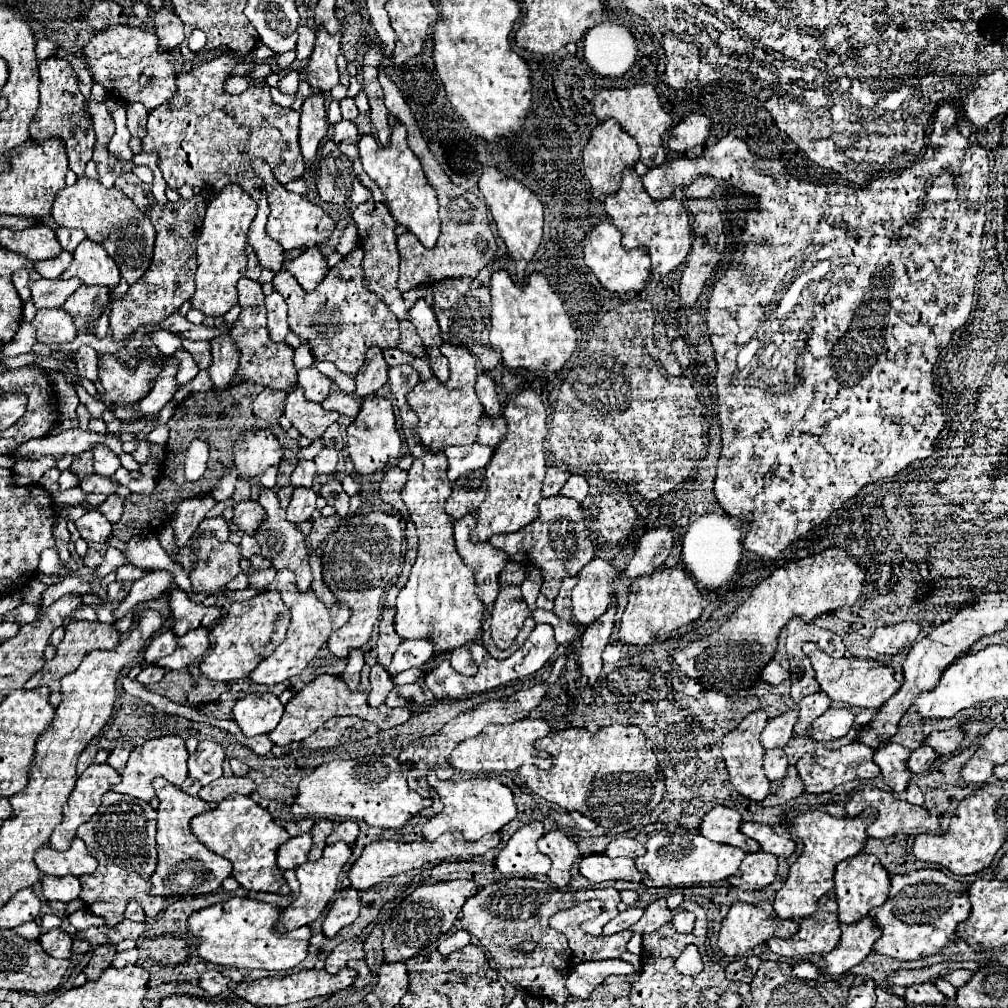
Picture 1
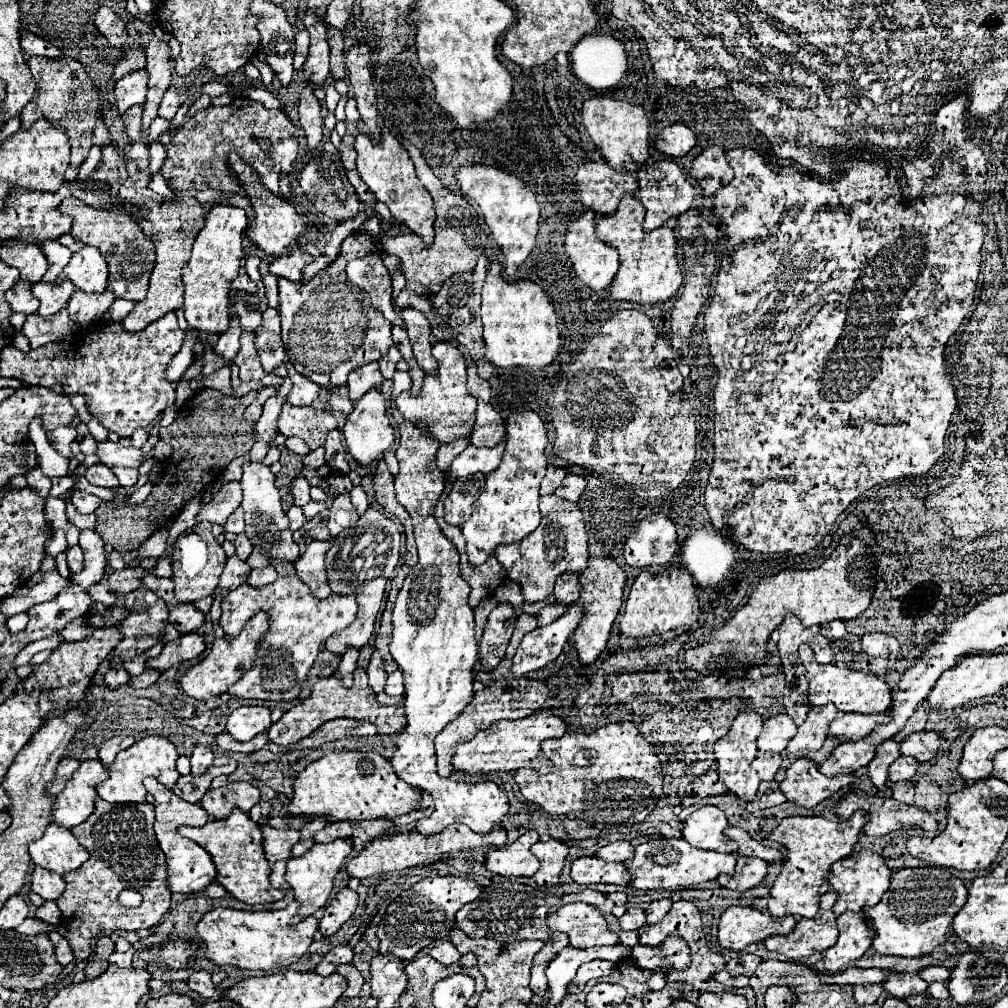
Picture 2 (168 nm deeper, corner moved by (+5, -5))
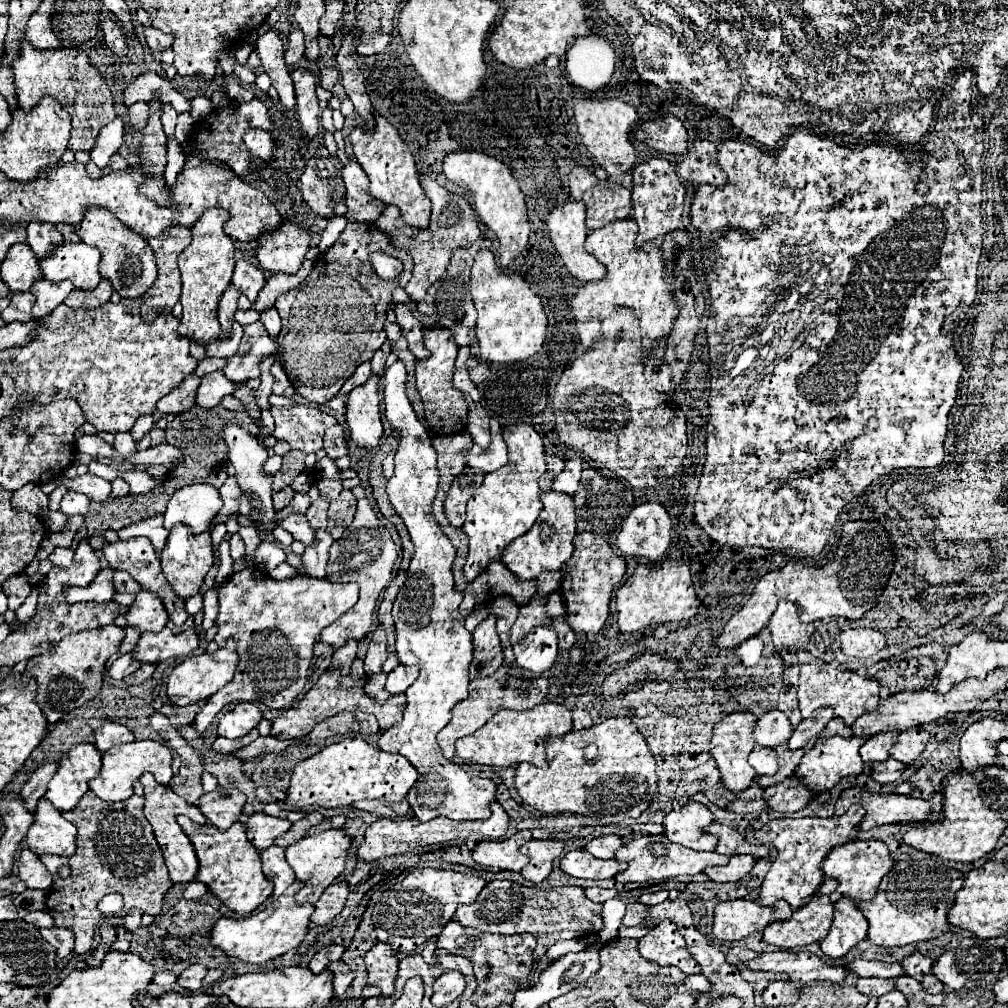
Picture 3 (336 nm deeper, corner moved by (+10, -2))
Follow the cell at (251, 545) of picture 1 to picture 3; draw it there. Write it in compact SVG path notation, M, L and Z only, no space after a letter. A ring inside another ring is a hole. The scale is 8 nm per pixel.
M234 533L230 537L230 553L232 553L232 559L242 559L244 557L244 541L238 533Z

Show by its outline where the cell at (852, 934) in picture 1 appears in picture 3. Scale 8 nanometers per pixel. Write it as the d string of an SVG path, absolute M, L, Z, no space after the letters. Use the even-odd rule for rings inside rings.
M840 899L834 903L834 921L830 927L830 933L824 941L820 941L820 947L826 957L840 959L844 957L856 943L866 939L868 921L856 907L852 899Z

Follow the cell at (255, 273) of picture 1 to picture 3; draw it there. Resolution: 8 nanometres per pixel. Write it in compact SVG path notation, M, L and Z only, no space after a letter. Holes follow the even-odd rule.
M238 259L236 261L236 269L234 269L234 275L232 275L232 287L236 287L238 291L242 291L252 303L256 301L258 297L258 291L262 289L264 285L264 275L260 269L256 269L254 265L246 263L244 259Z

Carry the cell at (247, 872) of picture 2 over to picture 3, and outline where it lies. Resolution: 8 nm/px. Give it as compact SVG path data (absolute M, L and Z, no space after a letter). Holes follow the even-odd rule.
M178 817L180 827L190 837L196 855L198 855L198 881L206 883L208 889L224 901L224 905L238 915L246 917L254 909L258 909L262 903L266 903L272 895L272 883L262 873L262 861L260 853L254 849L254 845L246 839L246 827L242 823L232 823L230 829L220 831L214 825L198 825L190 821L188 817Z

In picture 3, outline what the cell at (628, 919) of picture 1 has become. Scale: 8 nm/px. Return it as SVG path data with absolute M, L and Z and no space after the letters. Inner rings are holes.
M628 903L626 915L622 919L622 925L626 925L626 927L640 925L646 915L648 915L648 907L646 905L642 905L642 903Z

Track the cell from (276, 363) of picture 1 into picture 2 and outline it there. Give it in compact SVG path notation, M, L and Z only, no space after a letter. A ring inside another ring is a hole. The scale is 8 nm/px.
M243 332L241 334L241 350L237 352L237 356L233 358L233 364L239 366L239 378L243 382L249 380L259 380L263 382L263 386L275 386L279 388L283 384L283 380L275 374L267 374L259 362L259 354L253 346L255 340L255 332Z

